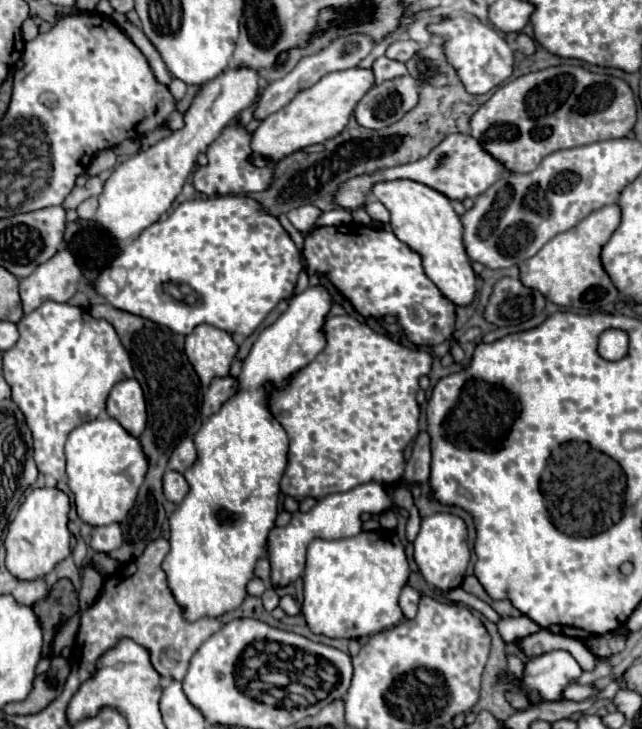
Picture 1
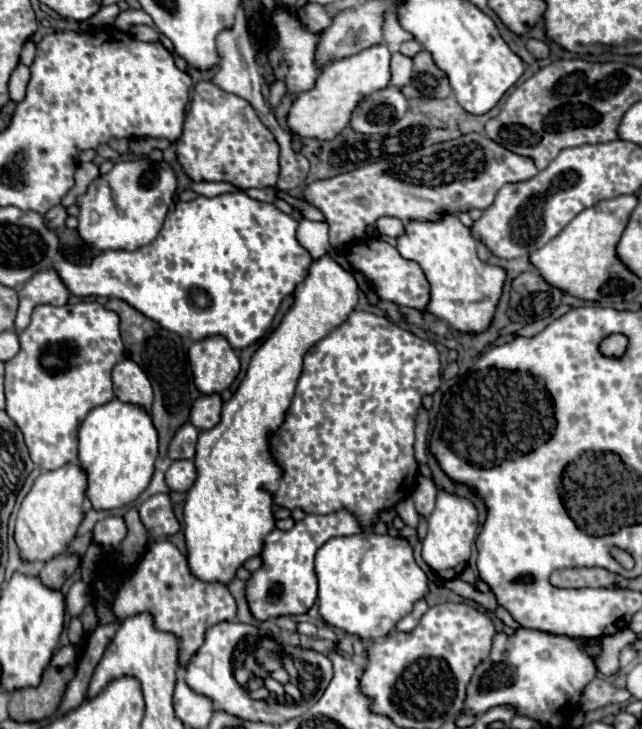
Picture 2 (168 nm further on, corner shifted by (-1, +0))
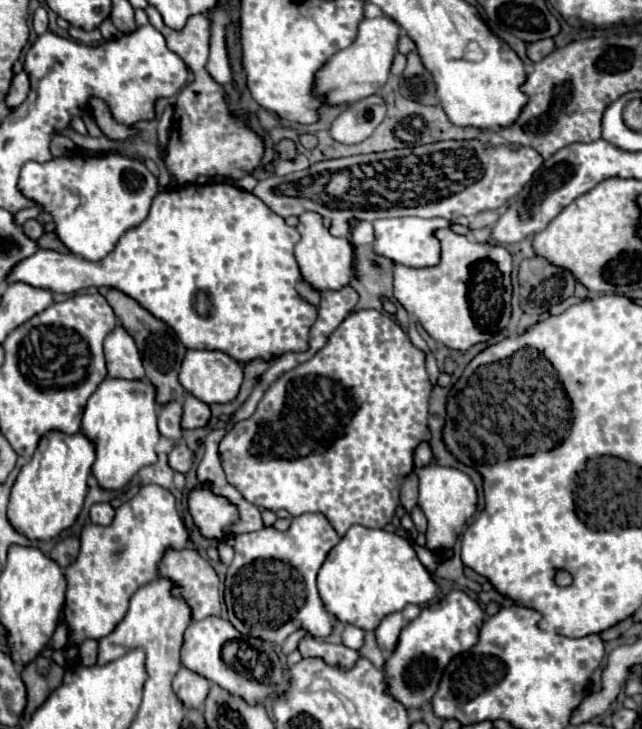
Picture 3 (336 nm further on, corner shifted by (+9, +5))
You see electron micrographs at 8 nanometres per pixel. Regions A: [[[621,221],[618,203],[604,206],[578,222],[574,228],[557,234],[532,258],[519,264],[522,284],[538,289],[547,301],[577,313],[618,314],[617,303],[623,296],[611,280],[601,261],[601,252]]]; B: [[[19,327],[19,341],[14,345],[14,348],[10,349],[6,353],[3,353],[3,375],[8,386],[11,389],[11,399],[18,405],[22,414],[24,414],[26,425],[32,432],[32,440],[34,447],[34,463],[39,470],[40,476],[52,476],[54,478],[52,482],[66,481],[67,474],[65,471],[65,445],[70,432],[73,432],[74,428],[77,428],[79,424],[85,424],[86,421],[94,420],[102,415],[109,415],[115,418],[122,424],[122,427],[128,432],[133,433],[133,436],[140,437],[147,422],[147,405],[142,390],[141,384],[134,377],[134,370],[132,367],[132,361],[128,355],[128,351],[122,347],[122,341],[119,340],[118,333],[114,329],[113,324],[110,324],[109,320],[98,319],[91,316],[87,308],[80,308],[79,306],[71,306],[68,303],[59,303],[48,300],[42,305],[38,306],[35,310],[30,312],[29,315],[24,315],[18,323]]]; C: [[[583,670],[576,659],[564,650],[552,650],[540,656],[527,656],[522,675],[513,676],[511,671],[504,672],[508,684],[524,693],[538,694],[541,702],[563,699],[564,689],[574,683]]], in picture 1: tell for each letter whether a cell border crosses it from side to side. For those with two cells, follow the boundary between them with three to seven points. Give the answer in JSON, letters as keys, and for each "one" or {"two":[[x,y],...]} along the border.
{"A":"one","B":{"two":[[132,377],[120,379],[110,389],[104,407],[106,413]]},"C":"one"}

